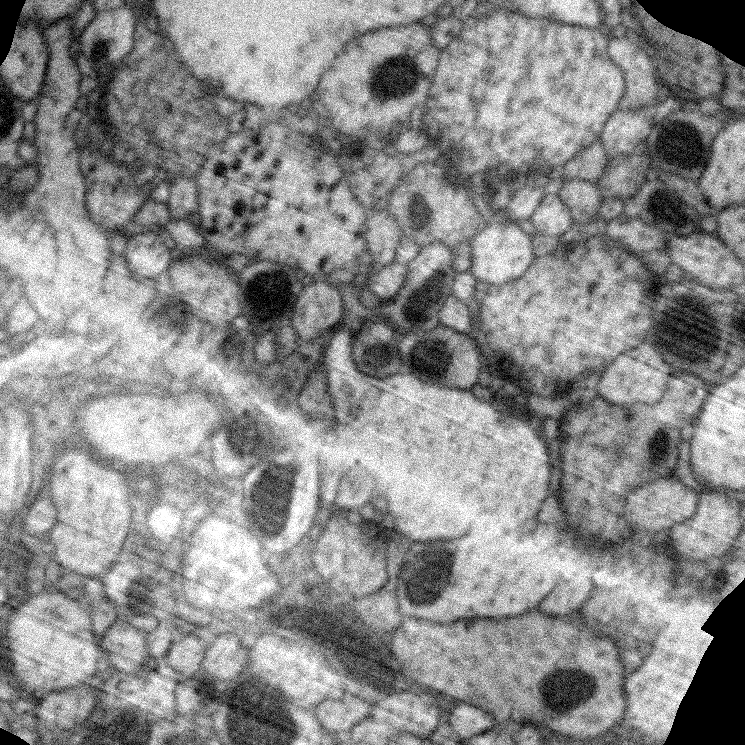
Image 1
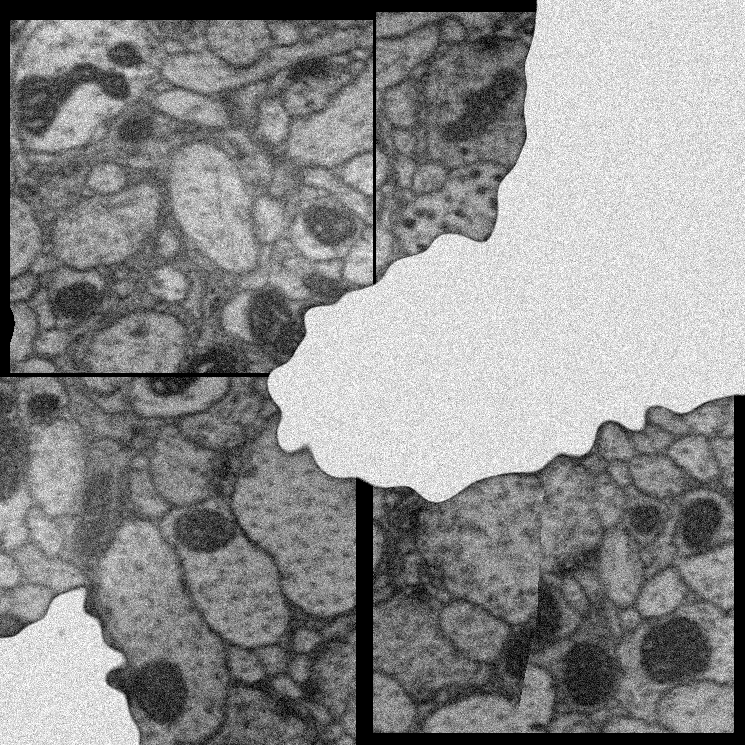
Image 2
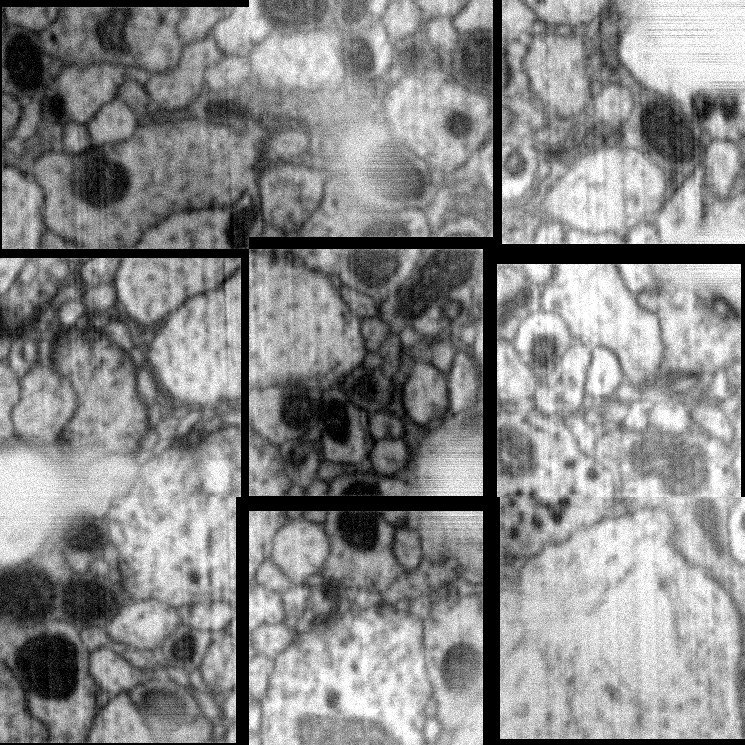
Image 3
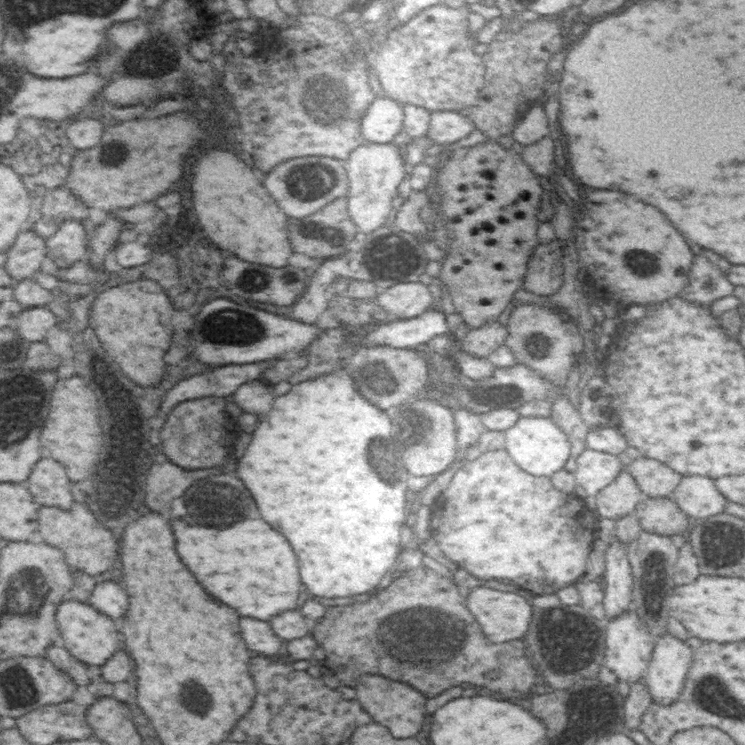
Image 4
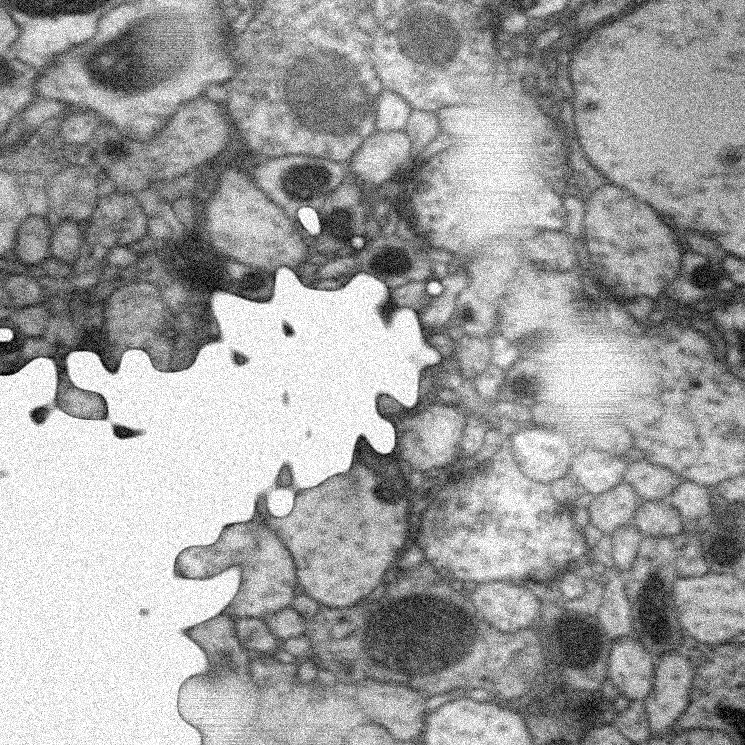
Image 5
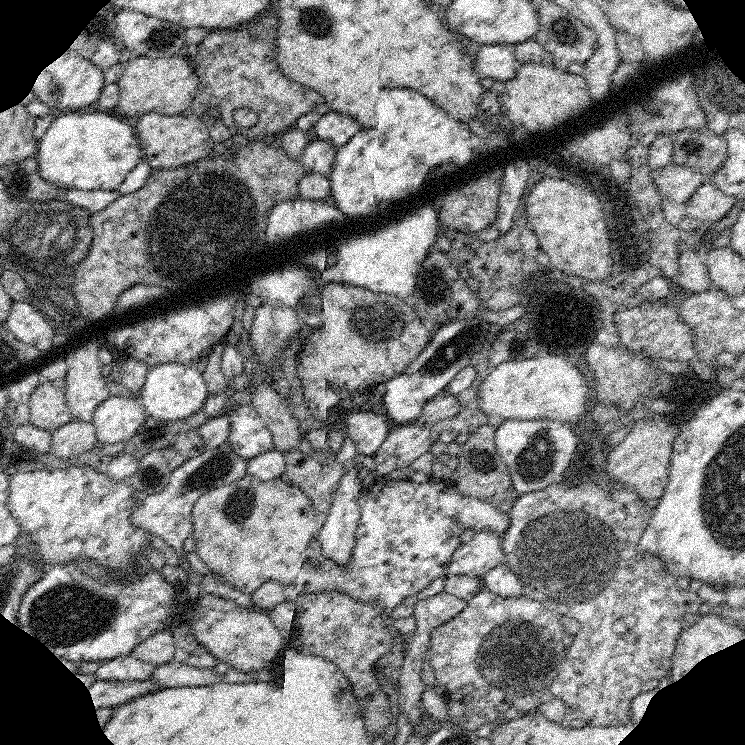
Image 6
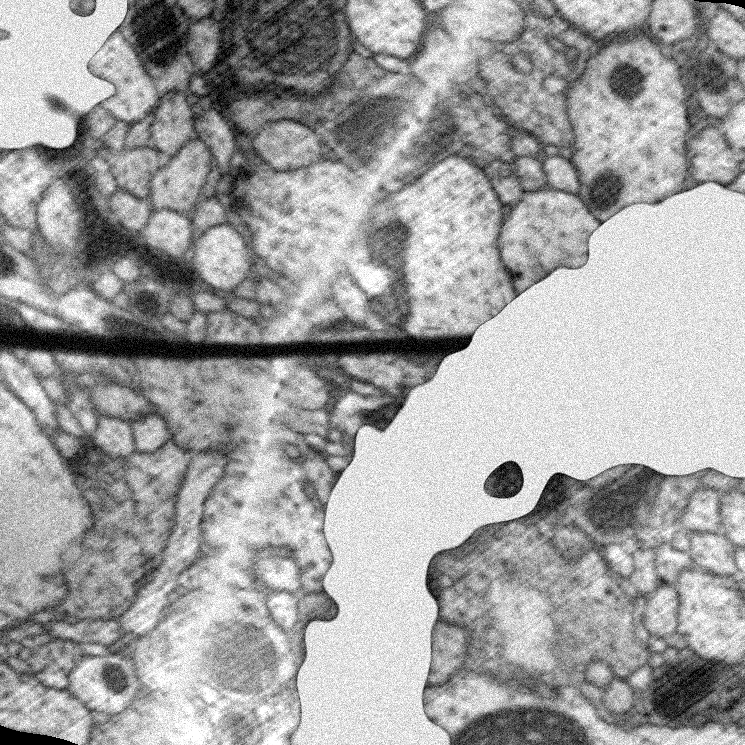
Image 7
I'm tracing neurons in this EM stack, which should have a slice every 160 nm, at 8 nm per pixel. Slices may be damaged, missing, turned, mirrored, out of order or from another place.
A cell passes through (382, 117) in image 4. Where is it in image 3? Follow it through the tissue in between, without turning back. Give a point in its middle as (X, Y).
(604, 376)

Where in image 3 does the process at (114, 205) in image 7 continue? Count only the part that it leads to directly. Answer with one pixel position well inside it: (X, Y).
(257, 672)

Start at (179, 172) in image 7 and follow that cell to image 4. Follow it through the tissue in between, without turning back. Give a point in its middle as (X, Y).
(620, 498)

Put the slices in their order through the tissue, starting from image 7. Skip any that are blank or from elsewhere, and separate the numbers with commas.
7, 6, 5, 4, 1, 2, 3

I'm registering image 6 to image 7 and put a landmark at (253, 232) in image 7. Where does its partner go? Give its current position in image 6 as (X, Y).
(168, 342)

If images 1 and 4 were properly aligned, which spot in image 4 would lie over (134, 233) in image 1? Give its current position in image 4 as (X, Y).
(384, 107)

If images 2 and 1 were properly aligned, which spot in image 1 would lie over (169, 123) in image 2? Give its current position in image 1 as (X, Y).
(27, 429)

